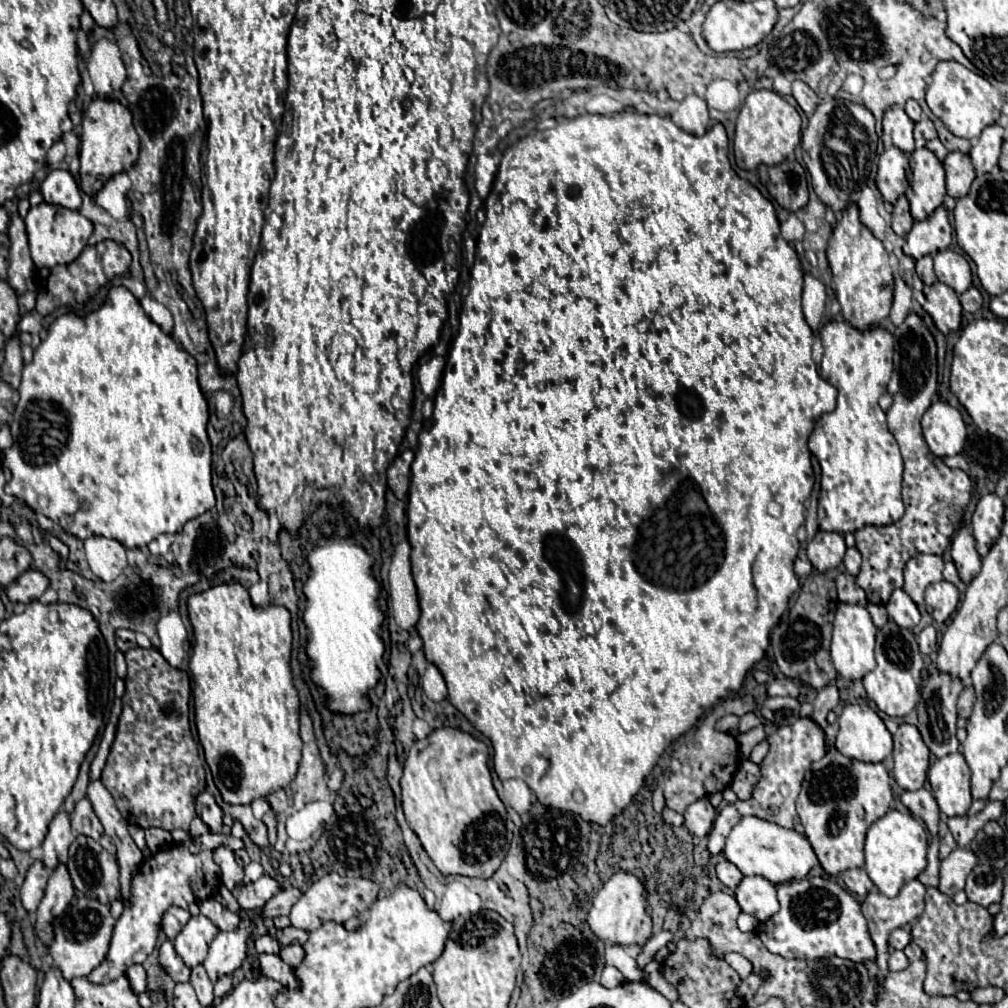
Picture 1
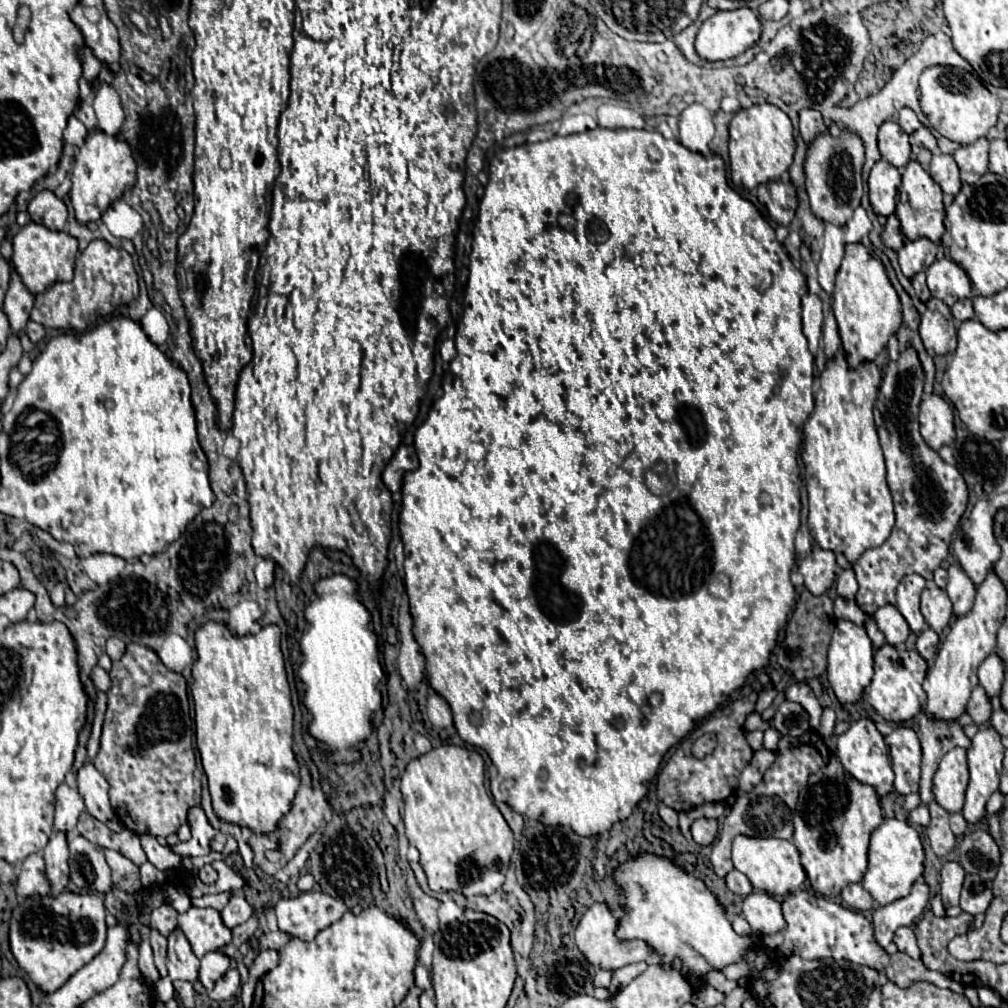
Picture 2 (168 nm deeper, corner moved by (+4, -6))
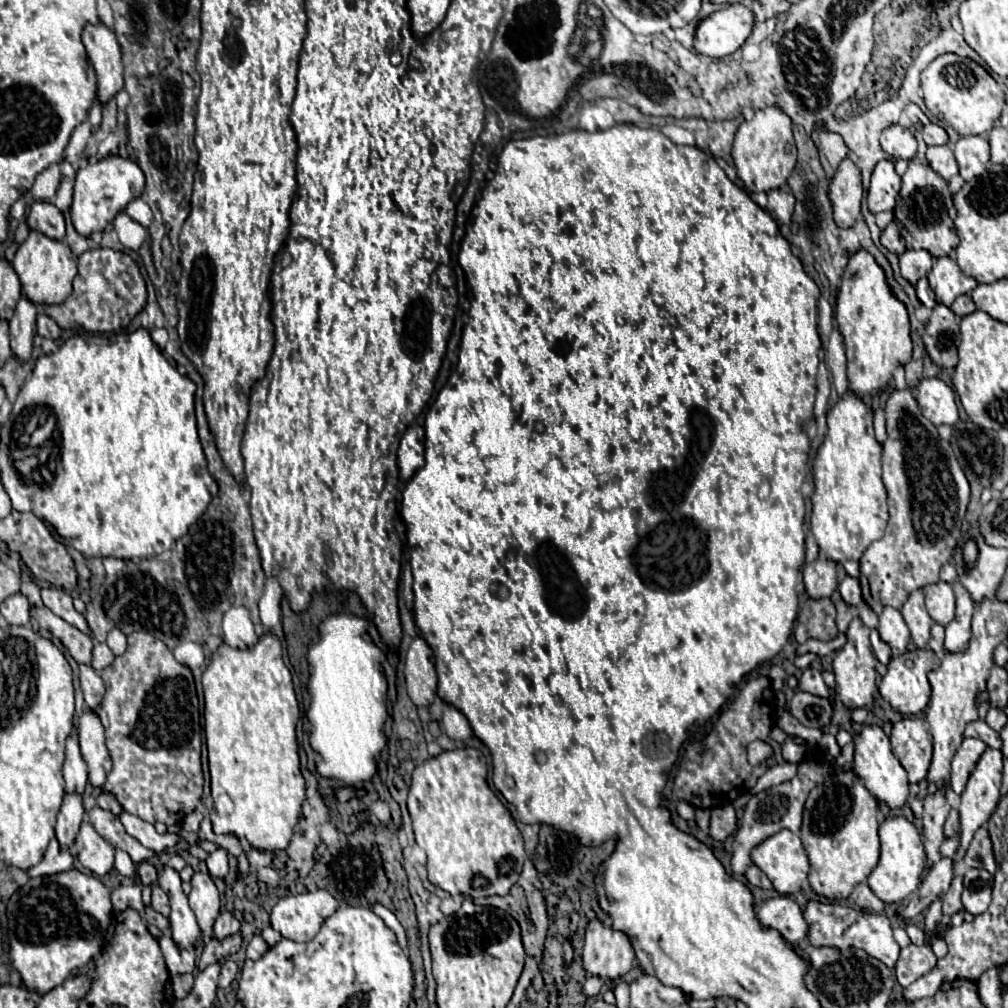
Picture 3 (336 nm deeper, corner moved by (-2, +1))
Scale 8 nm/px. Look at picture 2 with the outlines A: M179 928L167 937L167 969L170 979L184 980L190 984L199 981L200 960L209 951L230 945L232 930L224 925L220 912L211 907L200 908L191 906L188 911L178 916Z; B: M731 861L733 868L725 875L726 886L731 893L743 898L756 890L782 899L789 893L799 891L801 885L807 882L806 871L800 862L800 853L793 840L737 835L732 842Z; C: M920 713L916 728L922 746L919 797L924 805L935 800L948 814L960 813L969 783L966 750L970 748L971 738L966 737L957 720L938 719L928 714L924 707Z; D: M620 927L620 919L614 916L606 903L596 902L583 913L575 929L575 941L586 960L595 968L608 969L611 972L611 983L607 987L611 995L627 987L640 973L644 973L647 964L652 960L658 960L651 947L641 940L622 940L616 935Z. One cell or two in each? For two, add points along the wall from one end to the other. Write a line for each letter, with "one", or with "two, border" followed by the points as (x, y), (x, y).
A: two, border (178, 928), (183, 932), (191, 952), (198, 960)
B: two, border (733, 868), (737, 869), (747, 879), (753, 889)
C: two, border (965, 750), (960, 747), (952, 748), (939, 761), (932, 777), (931, 791), (935, 799)
D: two, border (646, 964), (643, 961), (630, 962), (611, 972)

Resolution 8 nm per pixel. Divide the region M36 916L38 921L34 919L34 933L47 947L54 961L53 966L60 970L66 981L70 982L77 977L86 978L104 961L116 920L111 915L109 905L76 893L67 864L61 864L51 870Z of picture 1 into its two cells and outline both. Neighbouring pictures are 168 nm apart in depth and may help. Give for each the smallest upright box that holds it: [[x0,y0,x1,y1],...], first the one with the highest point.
[[34,864,77,946],[47,894,116,982]]

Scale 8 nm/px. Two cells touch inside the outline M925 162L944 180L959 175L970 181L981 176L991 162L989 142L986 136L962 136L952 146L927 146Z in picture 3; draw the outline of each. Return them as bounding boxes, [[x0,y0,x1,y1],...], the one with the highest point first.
[[952,136,991,181],[925,145,959,181]]

